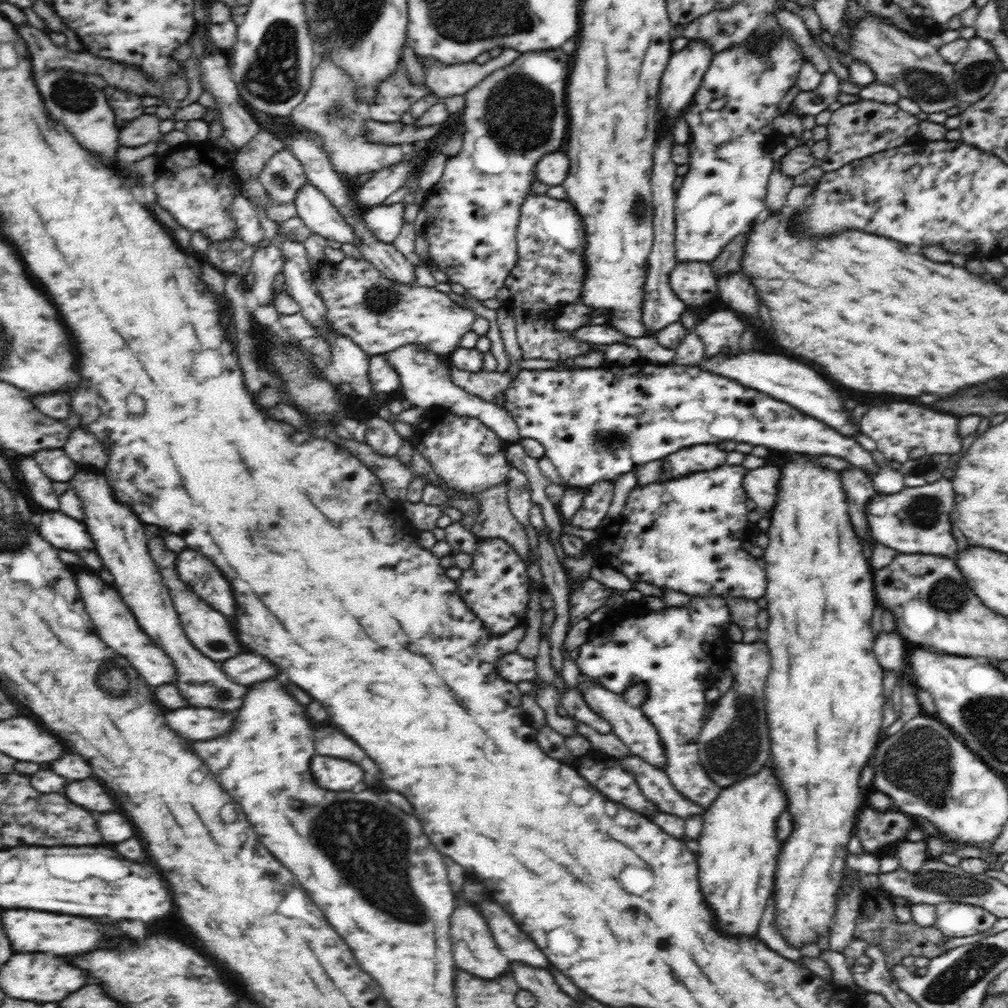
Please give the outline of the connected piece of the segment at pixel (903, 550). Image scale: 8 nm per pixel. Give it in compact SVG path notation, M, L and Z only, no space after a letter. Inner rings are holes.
M950 479L933 484L905 487L892 495L877 493L865 506L868 528L876 543L893 548L901 555L956 556L958 544L952 535L950 512L954 508L954 490Z

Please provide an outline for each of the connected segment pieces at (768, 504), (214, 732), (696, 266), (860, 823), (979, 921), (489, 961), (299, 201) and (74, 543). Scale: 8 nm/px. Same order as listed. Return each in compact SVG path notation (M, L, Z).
M760 466L746 470L744 489L752 506L761 508L766 514L772 512L776 504L776 492L780 482L780 470L776 466Z
M178 708L166 714L168 726L174 732L191 742L192 740L210 740L222 736L232 728L234 714L220 714L208 708Z
M680 262L670 272L669 283L688 307L700 306L718 295L710 262Z
M868 805L868 808L862 808L859 811L853 834L860 839L864 852L870 852L892 842L904 840L906 833L915 826L913 817L900 810L877 811Z
M940 902L936 904L935 927L946 937L963 938L990 930L998 918L981 906Z
M460 900L451 918L450 938L452 938L453 958L456 960L456 966L474 976L480 976L482 980L496 980L502 974L506 974L508 960L504 958L502 951L494 941L489 926L486 926L484 918L476 912L476 908Z
M306 182L298 192L294 204L297 215L301 218L312 233L322 238L336 240L340 244L354 244L356 246L356 233L352 227L340 216L340 211L332 201L311 182Z
M47 511L40 516L39 535L58 549L94 550L95 544L86 525L58 511Z

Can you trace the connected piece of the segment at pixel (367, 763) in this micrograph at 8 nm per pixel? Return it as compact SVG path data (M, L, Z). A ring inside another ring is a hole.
M316 728L314 742L316 742L316 754L320 756L332 756L360 764L362 770L366 772L366 780L374 780L380 774L378 766L366 756L366 752L360 746L356 746L350 738L332 728Z

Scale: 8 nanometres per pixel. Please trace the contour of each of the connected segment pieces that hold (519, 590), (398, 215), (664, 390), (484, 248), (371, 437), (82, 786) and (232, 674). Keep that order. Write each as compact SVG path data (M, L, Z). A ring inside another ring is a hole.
M494 537L478 539L471 555L473 564L456 579L463 601L483 622L489 634L504 636L512 628L525 624L530 600L527 564L506 540ZM474 553L474 554L473 554Z
M400 202L391 205L382 204L363 210L364 227L378 236L380 241L392 243L406 222L403 206L404 203Z
M676 365L676 366L642 366L638 368L636 372L630 372L632 368L620 367L607 368L606 366L600 366L597 368L578 368L578 370L569 370L562 368L562 370L552 370L547 368L544 370L528 370L521 369L514 380L511 380L510 385L504 392L504 410L508 411L508 414L512 416L512 419L516 422L517 428L521 439L532 438L537 442L543 444L545 449L545 458L548 458L552 465L554 465L557 473L562 477L564 483L568 487L590 487L594 484L602 482L602 480L613 481L617 476L626 474L627 472L635 472L635 470L646 465L648 462L658 460L658 458L665 458L674 452L679 452L682 448L692 447L695 444L716 444L724 442L724 440L734 440L736 443L748 443L753 446L764 446L768 450L772 448L772 451L778 450L778 452L798 452L802 455L810 456L840 456L840 458L848 461L854 466L858 466L858 469L865 471L870 477L874 476L878 472L878 466L872 459L872 454L867 452L856 442L855 438L849 438L848 436L842 436L838 434L836 430L826 426L824 422L812 418L812 416L806 416L804 412L780 402L780 400L774 400L770 396L764 396L764 392L756 392L752 388L746 388L743 384L730 380L726 376L718 376L714 372L708 372L702 370L700 367L694 365Z
M550 50L550 52L524 52L514 60L512 64L499 68L486 76L480 84L474 86L470 91L464 94L465 107L463 108L462 124L463 129L463 145L460 152L456 156L448 158L444 171L439 181L432 186L432 189L426 192L425 200L421 206L426 210L426 222L424 222L423 233L426 234L428 240L430 262L436 264L442 272L449 276L449 280L464 286L465 290L470 294L473 300L481 302L494 298L496 292L504 286L504 281L508 278L511 270L516 266L518 260L517 247L517 228L520 221L520 206L526 196L530 194L530 186L536 178L536 162L546 153L560 151L562 142L566 140L568 134L568 113L566 108L566 82L571 72L570 64L568 64L568 54L562 50Z
M377 415L365 419L368 426L367 432L364 434L364 443L376 450L376 452L394 457L404 439L400 437L391 422L380 419Z
M90 778L70 782L64 790L64 796L72 800L74 804L86 808L86 810L96 810L96 812L110 812L116 808L114 798L106 792L106 788Z
M238 654L222 662L224 674L236 684L254 684L278 676L278 668L268 660L254 654Z

